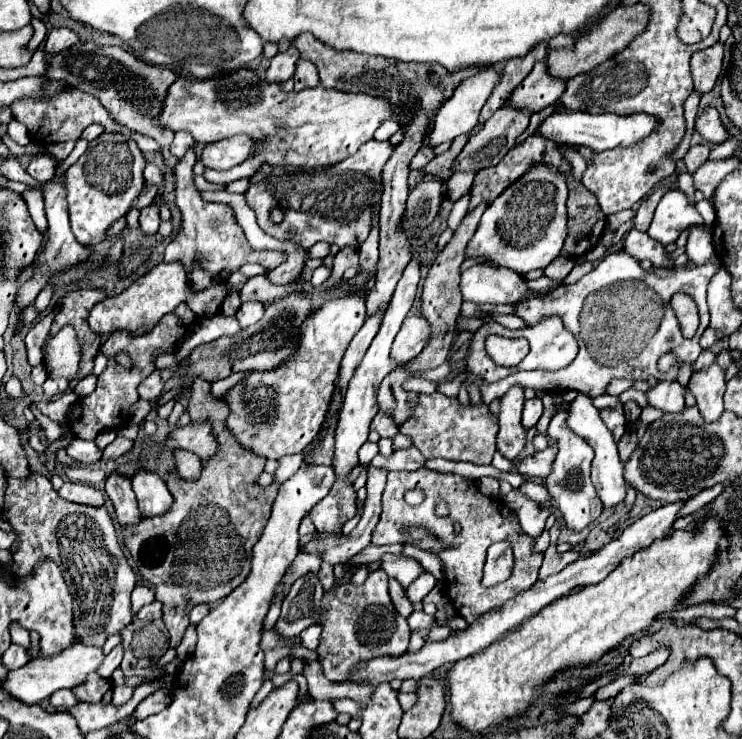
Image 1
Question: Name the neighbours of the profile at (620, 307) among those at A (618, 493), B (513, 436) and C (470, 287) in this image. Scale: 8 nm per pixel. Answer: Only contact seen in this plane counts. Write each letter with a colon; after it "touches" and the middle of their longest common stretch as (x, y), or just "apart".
A: touches (586, 394)
B: touches (510, 387)
C: touches (523, 298)

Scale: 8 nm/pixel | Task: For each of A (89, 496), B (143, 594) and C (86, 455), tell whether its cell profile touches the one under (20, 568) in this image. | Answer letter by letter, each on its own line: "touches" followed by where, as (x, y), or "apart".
A: touches (77, 503)
B: touches (130, 599)
C: apart

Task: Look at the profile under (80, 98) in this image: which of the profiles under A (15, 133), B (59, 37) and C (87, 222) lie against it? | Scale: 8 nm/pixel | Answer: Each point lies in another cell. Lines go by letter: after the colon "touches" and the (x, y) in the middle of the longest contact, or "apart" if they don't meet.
A: touches (25, 125)
B: apart
C: touches (129, 137)

